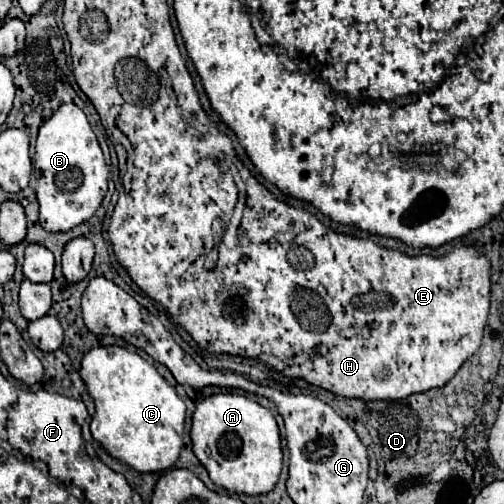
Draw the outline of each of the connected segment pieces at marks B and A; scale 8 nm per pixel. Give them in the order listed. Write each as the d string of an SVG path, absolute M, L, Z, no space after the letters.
M63 103L51 119L39 127L33 167L39 181L39 223L47 231L69 231L85 223L93 217L107 193L109 169L103 151L85 113L75 103Z
M217 393L203 399L191 425L191 441L197 459L207 469L211 481L229 493L265 495L281 475L283 453L279 427L273 413L239 393Z

